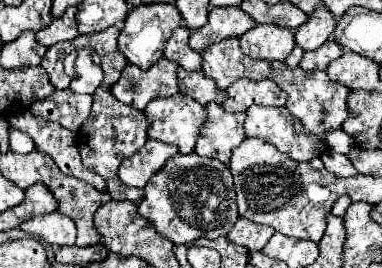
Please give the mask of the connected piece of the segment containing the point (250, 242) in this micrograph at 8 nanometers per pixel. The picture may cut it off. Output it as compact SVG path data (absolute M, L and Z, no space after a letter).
M239 217L233 229L227 233L227 239L235 245L247 247L249 251L261 251L273 233L275 231L269 225L259 225L245 217Z

